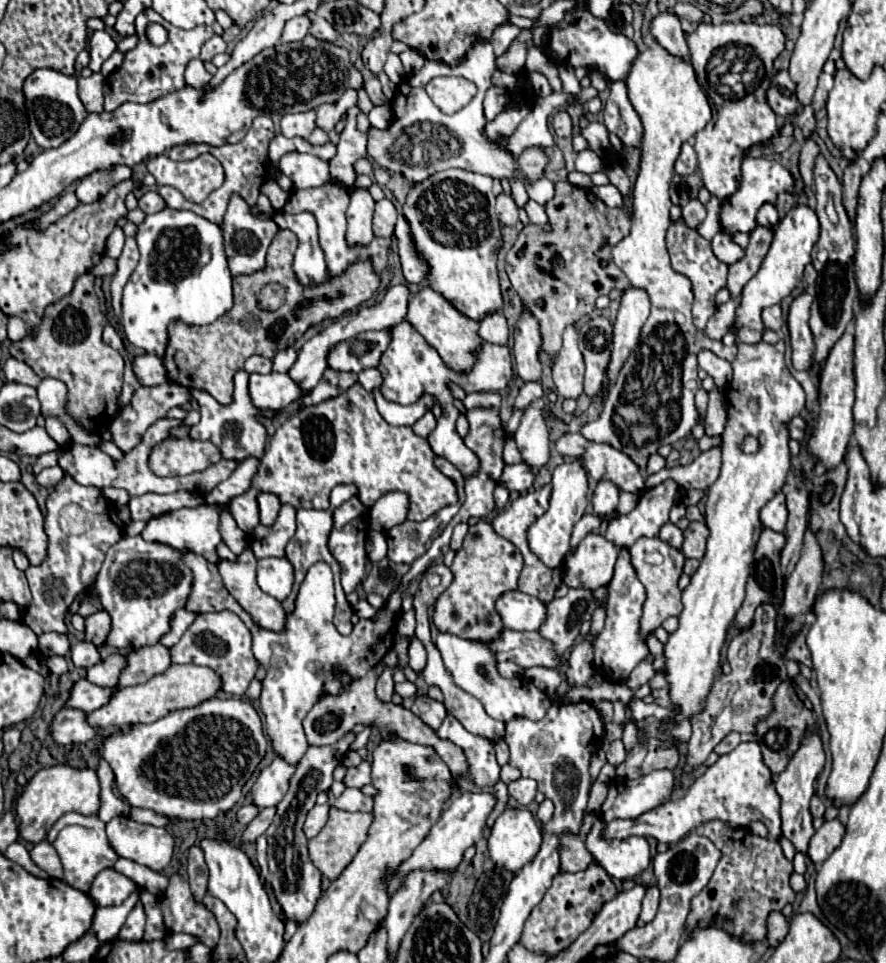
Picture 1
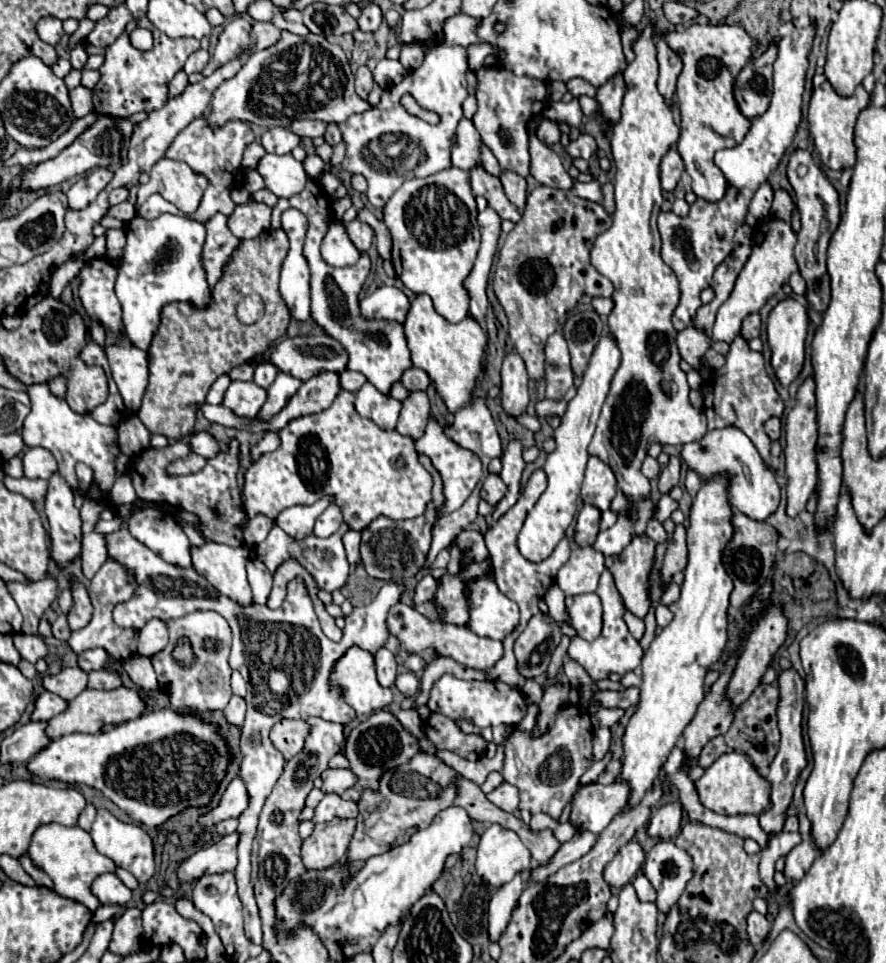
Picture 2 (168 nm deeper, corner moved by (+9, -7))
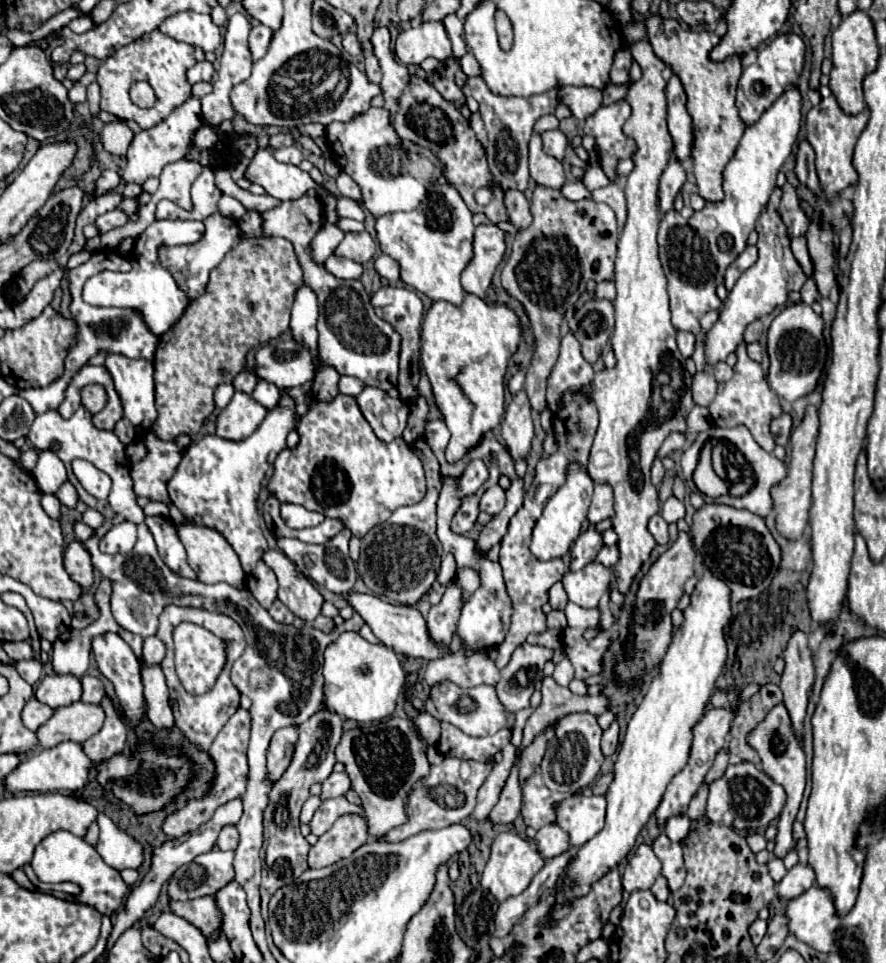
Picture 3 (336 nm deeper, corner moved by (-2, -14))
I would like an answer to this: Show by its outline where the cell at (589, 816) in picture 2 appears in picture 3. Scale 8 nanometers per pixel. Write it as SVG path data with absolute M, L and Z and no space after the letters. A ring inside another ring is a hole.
M575 794L557 806L557 822L571 838L573 846L581 846L597 836L605 826L607 800L605 796Z

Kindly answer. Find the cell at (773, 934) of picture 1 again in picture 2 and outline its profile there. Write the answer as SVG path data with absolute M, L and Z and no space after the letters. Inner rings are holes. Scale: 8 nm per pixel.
M752 911L752 913L748 915L748 937L750 937L750 941L752 941L754 945L760 945L760 943L764 941L764 937L768 935L768 931L770 931L768 919L766 919L762 913Z

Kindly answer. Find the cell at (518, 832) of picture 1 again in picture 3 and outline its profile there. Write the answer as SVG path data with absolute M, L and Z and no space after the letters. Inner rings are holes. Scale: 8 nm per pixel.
M503 832L493 840L491 858L489 858L489 862L481 874L481 886L485 890L489 890L499 902L503 902L509 896L521 894L529 886L533 876L543 868L543 864L545 862L543 862L535 844L529 844L517 832Z

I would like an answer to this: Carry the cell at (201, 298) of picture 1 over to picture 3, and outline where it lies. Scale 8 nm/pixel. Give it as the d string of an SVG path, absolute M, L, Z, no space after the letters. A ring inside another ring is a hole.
M155 220L137 240L131 250L131 272L99 272L89 278L83 288L83 300L93 306L119 306L139 312L155 336L161 336L179 320L183 310L189 304L189 296L179 288L171 270L163 268L159 262L161 246L177 244L197 244L203 238L205 226L195 220Z

